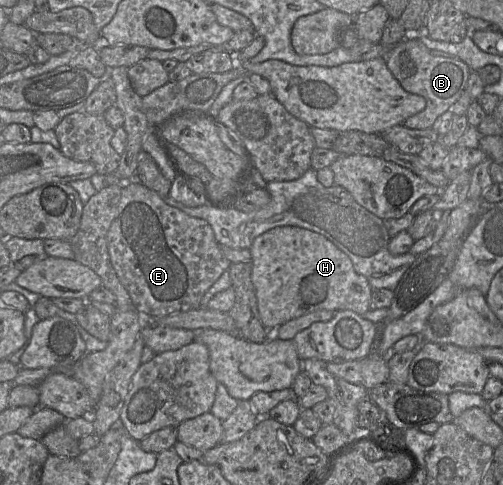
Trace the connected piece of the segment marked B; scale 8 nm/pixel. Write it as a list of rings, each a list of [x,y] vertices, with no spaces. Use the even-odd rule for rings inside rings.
[[[407,36],[401,42],[388,49],[386,64],[401,87],[412,94],[421,95],[426,106],[421,112],[407,118],[403,126],[409,129],[431,128],[435,120],[463,94],[471,69],[459,58],[433,56],[418,38]]]

